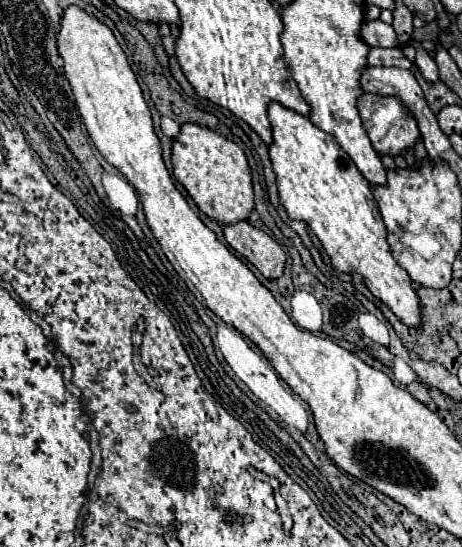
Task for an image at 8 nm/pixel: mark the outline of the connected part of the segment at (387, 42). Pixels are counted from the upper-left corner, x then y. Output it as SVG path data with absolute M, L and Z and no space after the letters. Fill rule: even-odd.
M364 21L360 29L360 37L370 47L398 47L396 33L392 25L378 21Z

